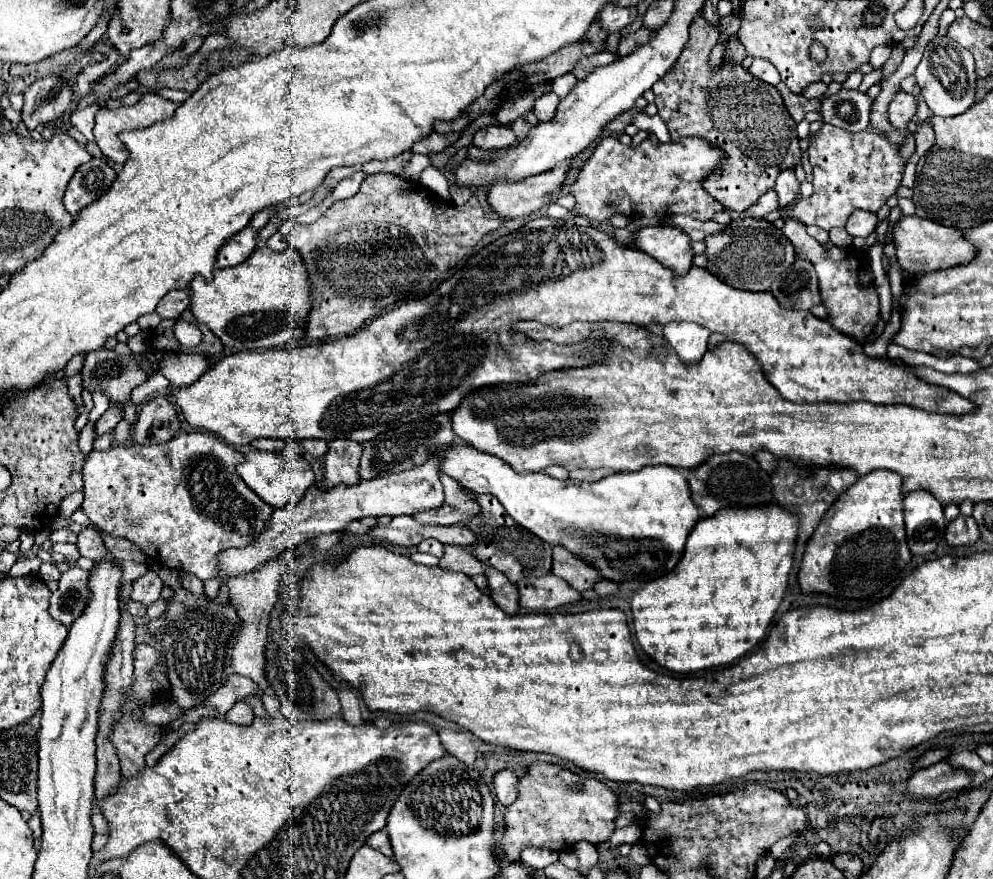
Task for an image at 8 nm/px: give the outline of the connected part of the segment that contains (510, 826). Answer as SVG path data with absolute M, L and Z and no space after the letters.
M532 763L526 773L518 779L518 797L512 805L504 809L504 823L506 833L500 841L500 849L506 853L508 859L514 859L518 851L524 847L546 847L550 851L568 851L578 841L590 841L590 843L602 843L606 841L614 831L614 819L618 815L618 797L616 793L592 777L580 777L568 769L562 769L560 765L552 763Z

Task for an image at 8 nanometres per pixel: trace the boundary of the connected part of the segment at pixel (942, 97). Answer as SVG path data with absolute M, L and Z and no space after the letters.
M936 37L934 41L928 43L924 57L916 67L916 83L922 91L926 105L934 115L940 117L960 115L974 103L974 91L976 91L974 57L948 37Z

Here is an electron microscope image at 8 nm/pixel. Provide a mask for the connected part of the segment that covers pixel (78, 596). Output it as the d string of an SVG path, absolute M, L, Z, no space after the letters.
M72 565L66 573L62 573L58 583L60 587L50 597L48 613L62 625L70 627L80 617L88 601L88 571Z

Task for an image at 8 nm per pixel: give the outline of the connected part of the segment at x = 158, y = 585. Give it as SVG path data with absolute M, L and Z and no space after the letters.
M146 571L142 577L138 577L134 583L132 583L132 599L134 601L140 601L144 605L150 605L154 601L160 599L160 591L162 591L162 581L160 577L154 573L154 571Z

